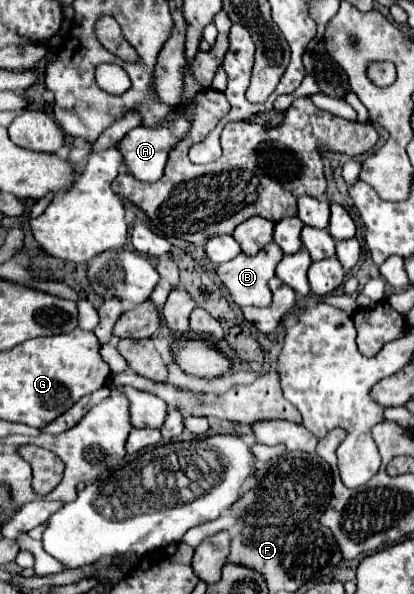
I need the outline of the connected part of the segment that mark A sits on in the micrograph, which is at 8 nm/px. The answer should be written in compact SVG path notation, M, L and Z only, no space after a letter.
M178 117L174 125L168 125L164 119L156 129L136 127L128 131L116 147L124 157L128 173L138 181L152 183L162 177L172 141L178 141L186 131L188 121L184 121L184 117Z

